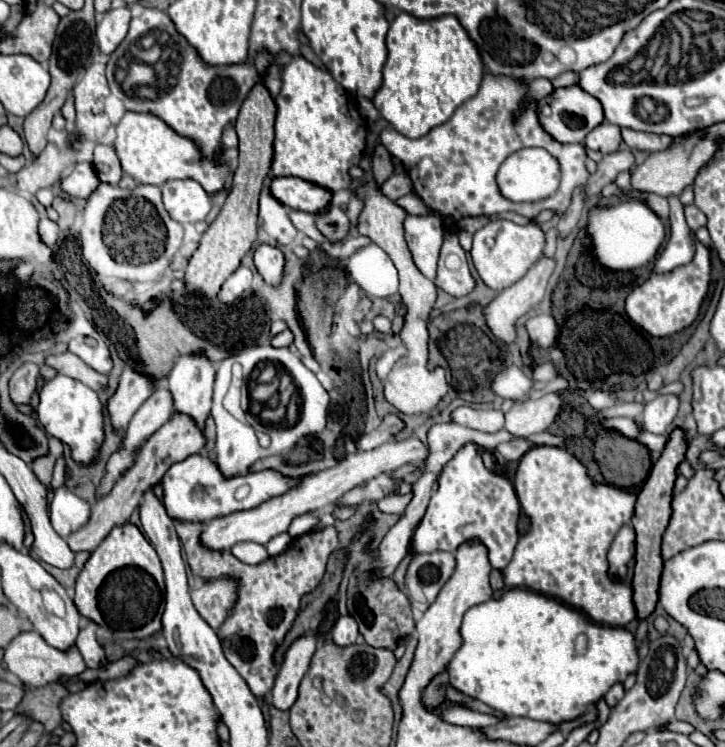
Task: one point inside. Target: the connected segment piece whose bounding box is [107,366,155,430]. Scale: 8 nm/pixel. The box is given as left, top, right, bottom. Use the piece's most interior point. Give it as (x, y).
(133, 390)

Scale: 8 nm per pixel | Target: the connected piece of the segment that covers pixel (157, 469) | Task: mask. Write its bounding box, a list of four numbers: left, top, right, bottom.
[67,414,205,552]

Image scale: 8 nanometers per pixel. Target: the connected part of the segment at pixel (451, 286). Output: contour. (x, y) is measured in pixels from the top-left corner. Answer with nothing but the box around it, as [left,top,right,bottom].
[435,232,475,296]

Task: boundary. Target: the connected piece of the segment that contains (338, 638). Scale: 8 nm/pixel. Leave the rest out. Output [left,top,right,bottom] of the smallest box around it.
[331,616,359,646]

